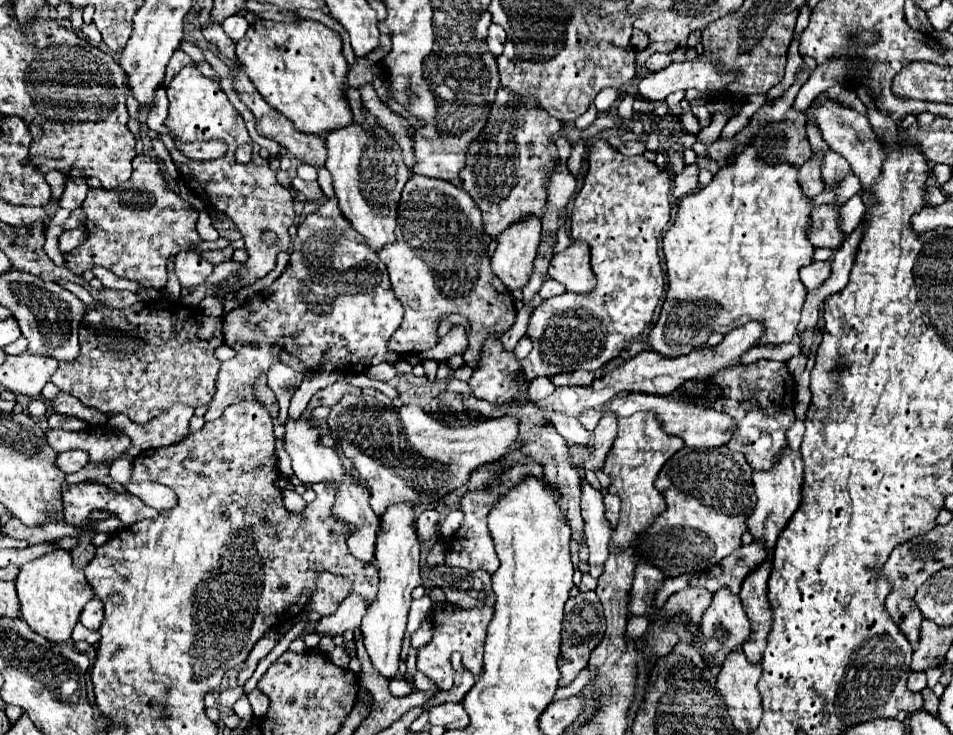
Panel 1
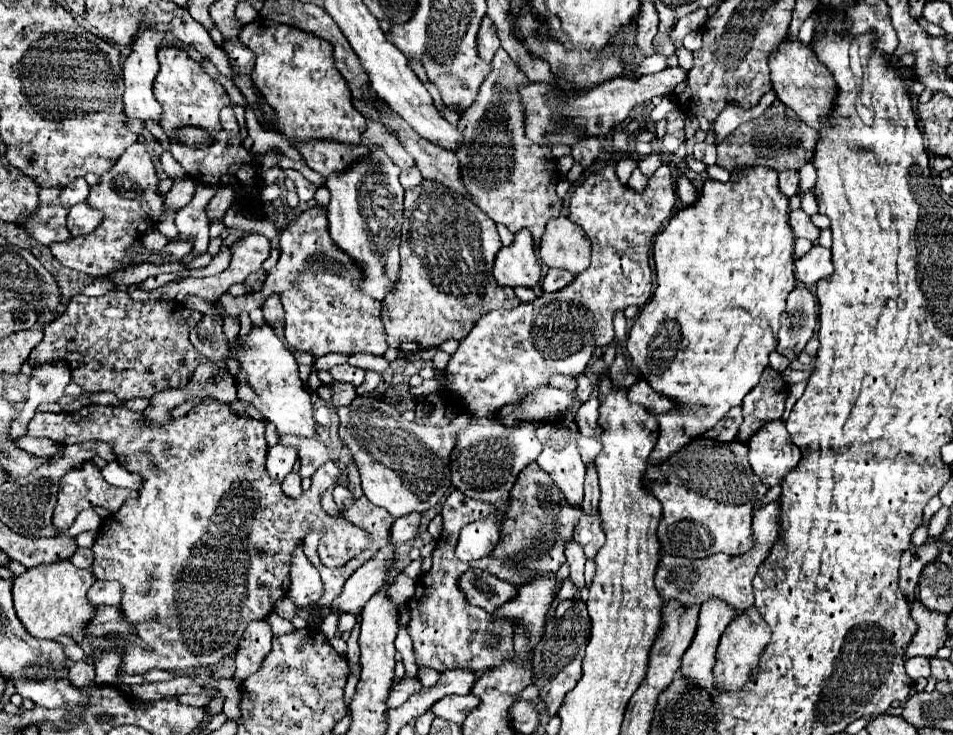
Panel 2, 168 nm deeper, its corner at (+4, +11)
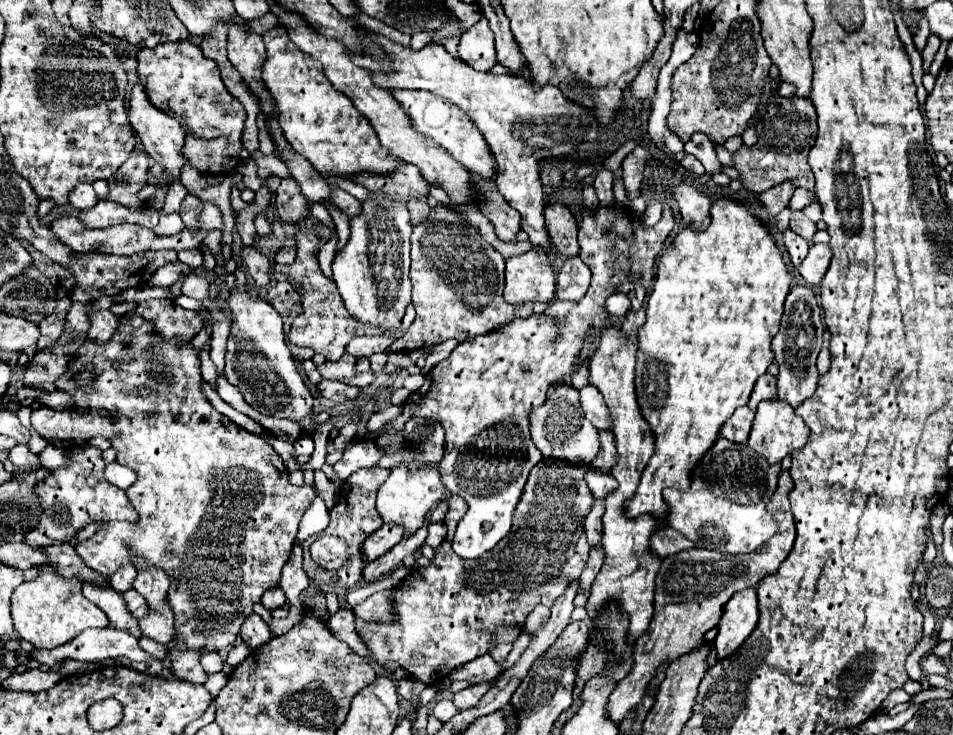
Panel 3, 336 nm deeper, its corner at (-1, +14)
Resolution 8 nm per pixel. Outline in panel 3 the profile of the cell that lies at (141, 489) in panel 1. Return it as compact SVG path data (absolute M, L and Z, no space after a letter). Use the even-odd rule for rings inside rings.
M112 462L112 464L106 466L106 478L108 478L114 486L118 486L118 488L122 488L122 490L126 490L128 486L132 486L132 484L136 482L136 474L134 474L130 468L120 466L118 462Z

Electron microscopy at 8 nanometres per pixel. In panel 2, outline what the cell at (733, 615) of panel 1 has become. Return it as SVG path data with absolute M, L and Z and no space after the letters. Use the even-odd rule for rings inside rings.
M707 601L699 613L699 627L695 633L693 643L685 651L681 659L679 673L687 679L687 683L695 683L697 687L713 689L713 665L715 665L715 651L721 633L735 617L735 611L727 607L723 601Z

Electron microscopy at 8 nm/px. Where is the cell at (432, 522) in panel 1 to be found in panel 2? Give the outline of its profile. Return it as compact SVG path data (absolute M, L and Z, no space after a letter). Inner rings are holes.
M409 513L405 517L395 519L391 533L389 533L389 541L391 543L403 543L403 541L415 539L417 531L419 531L419 521L421 521L421 515L417 515L417 513Z

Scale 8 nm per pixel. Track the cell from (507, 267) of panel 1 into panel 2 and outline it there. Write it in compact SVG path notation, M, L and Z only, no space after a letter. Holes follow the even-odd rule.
M527 229L515 235L513 245L501 247L493 265L493 275L499 287L535 287L541 281L543 267Z

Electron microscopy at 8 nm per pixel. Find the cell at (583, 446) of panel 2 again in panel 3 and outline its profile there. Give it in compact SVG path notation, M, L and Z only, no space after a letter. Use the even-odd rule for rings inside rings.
M592 468L586 470L586 482L596 498L604 498L612 488L616 488L616 478L610 472L598 472Z

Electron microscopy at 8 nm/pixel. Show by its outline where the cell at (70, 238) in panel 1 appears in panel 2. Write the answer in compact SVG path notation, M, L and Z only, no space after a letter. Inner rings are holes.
M79 203L75 207L69 209L67 215L67 229L73 237L77 235L89 235L91 231L95 231L99 227L99 223L103 221L103 213L89 207L87 203Z

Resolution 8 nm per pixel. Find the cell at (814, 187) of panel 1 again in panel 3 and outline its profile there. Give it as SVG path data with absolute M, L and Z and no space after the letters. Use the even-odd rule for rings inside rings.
M782 182L782 184L772 186L764 194L760 194L760 202L768 206L770 216L776 216L776 214L780 214L782 208L788 206L792 194L794 194L794 184L792 182Z

